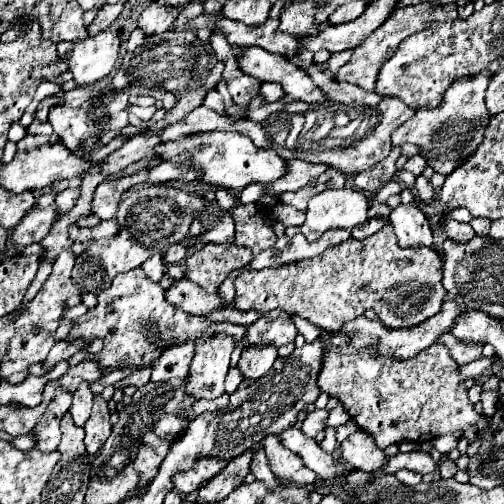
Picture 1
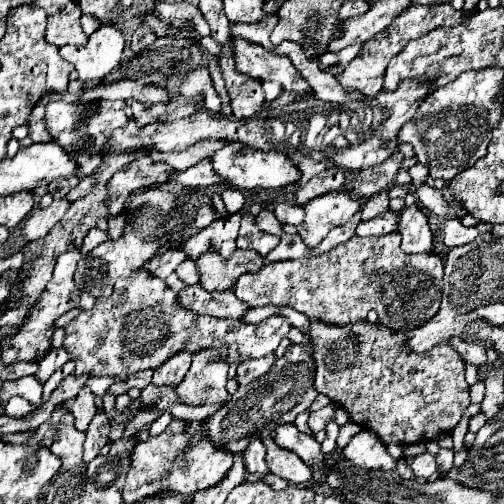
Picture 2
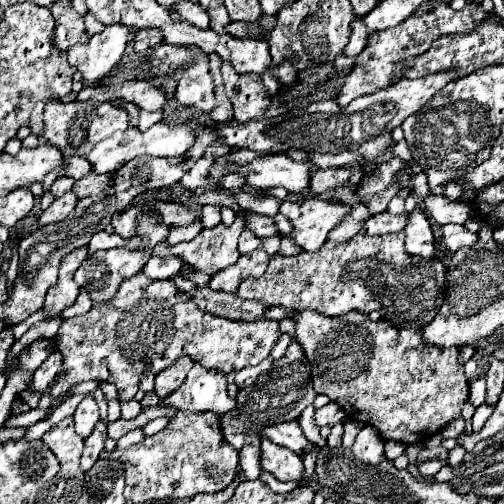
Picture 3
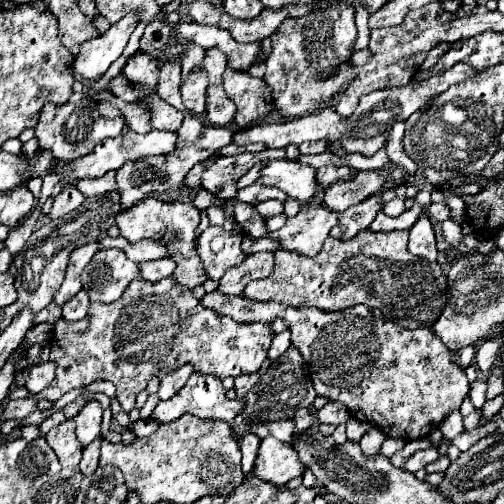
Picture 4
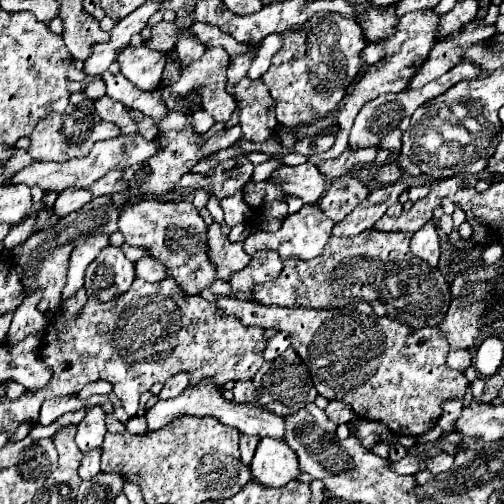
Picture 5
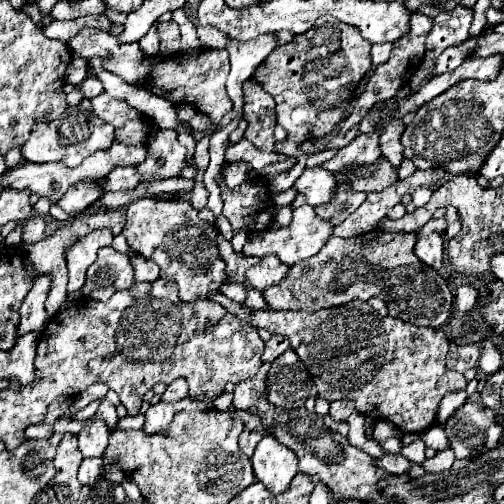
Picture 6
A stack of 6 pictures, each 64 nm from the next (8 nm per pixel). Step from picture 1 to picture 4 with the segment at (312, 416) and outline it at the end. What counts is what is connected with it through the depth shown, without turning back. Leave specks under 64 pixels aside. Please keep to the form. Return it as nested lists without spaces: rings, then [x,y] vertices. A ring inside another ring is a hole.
[[[328,402],[320,410],[318,418],[320,418],[320,422],[326,422],[326,424],[342,424],[350,418],[350,412],[342,402]]]

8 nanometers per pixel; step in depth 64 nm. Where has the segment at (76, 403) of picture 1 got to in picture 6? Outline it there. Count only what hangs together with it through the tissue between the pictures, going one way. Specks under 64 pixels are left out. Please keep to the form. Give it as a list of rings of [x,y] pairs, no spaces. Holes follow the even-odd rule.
[[[90,420],[78,436],[80,452],[84,458],[102,458],[108,448],[110,430],[102,420]]]

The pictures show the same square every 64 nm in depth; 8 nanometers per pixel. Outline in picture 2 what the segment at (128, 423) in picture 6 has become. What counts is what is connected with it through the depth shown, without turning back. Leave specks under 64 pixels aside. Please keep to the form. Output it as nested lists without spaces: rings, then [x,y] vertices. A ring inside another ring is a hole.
[[[164,412],[162,416],[158,416],[152,424],[150,424],[150,428],[148,428],[148,432],[150,434],[160,434],[160,432],[164,432],[168,426],[170,426],[170,420],[172,420],[174,416],[172,414],[168,414],[168,412]]]

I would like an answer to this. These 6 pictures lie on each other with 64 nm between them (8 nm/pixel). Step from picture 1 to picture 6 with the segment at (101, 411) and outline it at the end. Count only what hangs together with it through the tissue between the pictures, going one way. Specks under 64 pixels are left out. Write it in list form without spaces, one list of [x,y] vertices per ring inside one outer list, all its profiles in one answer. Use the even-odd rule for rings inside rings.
[[[86,458],[78,470],[78,482],[82,486],[94,486],[102,478],[102,458]]]

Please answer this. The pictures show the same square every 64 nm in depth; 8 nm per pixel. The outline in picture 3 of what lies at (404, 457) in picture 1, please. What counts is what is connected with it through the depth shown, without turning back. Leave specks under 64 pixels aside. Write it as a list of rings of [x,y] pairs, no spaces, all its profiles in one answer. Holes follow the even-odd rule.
[[[428,460],[428,462],[418,466],[418,472],[422,476],[434,476],[442,466],[446,466],[446,462],[442,462],[442,460]]]

